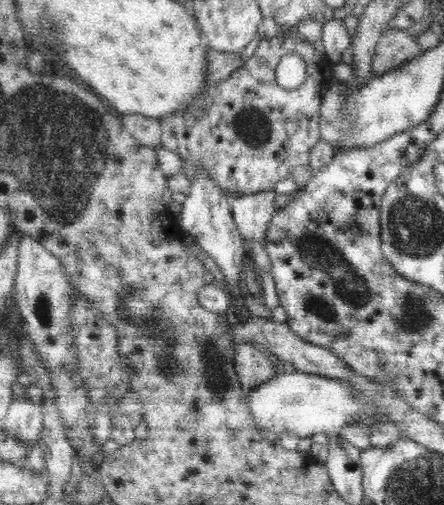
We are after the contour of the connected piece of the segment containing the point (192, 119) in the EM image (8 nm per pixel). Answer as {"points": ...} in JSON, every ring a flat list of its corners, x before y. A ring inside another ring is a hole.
{"points":[[278,31,274,38,270,38,269,40,261,40,254,54,245,60,243,68,240,68,237,73,234,72,228,78,220,82,215,82,213,85,210,85,201,95,198,95,197,99,195,100,196,102,194,102,194,104,192,104,192,106,190,106,186,112,170,114,170,116,164,116,162,120,159,120,161,124,160,146,171,150,172,152,178,153,187,162,188,166,193,166,193,168,204,167,204,169,210,173,210,177,214,178,214,181,216,181,220,187,222,187,224,190,227,190,227,192,235,192,238,197,273,190,275,184,280,182,280,180,288,178,296,166,300,166,300,164,308,164,310,150,316,146,316,143,319,139,319,107,321,106,323,96,326,94,329,86,334,81,332,77,333,65,334,64,332,64,331,60,326,54,318,54,316,52,316,48,311,46,308,41,305,42,299,34,296,36,285,36,285,34,282,34,280,31],[290,53,296,54,304,59,304,63,306,63,307,66,307,77,303,84,300,84,298,88,288,90,278,86,275,77,275,68,280,62,282,56]]}

